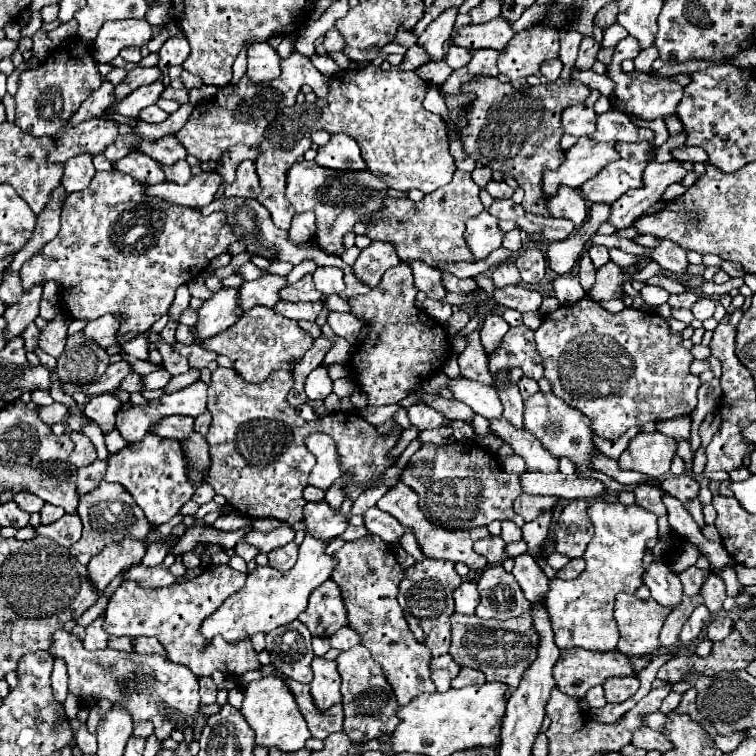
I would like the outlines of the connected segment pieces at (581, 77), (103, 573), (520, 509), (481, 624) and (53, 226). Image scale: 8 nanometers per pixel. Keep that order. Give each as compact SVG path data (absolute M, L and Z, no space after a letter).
M574 70L572 76L574 76L574 80L582 82L582 84L588 84L592 90L598 90L606 98L610 98L610 92L614 92L614 82L610 78L606 78L606 76L600 76L600 74L592 72L592 70L588 70L588 72Z
M122 540L120 544L108 544L88 562L88 576L96 590L102 590L112 582L112 578L126 566L136 566L146 554L146 540Z
M520 494L514 500L514 510L526 520L534 520L534 516L540 516L542 510L552 510L556 506L556 496L528 496L528 494Z
M454 612L450 616L452 622L452 646L450 656L458 666L468 666L482 670L486 682L502 682L508 686L506 698L518 688L518 680L522 672L532 664L536 658L538 648L538 634L532 626L532 612L510 618L510 620L482 620L478 616L464 616Z
M62 184L58 188L54 188L54 192L50 196L50 204L46 204L46 208L38 214L38 222L36 222L36 230L32 232L32 238L14 256L14 262L12 262L12 266L8 270L18 272L28 258L38 254L46 242L54 240L54 236L58 234L58 228L60 228L60 208L62 208L64 196L66 194L62 192Z

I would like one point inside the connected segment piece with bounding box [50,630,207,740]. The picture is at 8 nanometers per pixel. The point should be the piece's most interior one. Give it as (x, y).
(159, 690)

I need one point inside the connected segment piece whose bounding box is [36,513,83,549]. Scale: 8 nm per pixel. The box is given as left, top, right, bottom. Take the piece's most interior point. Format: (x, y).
(66, 531)

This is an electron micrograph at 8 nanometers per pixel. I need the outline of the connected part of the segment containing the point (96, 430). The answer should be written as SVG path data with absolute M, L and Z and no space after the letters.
M87 424L81 430L94 444L98 459L105 460L109 453L105 446L105 439L102 431L97 424Z

